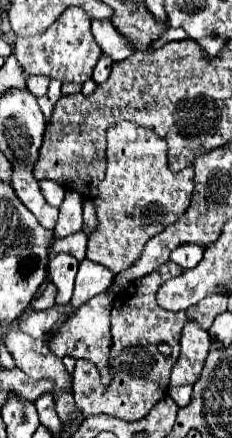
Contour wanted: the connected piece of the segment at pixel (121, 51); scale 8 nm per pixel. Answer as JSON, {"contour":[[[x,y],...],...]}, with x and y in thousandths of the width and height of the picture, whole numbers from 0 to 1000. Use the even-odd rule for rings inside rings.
{"contour":[[[422,43],[397,53],[397,75],[414,84],[414,98],[431,103],[440,121],[491,130],[491,139],[509,135],[543,135],[560,130],[586,112],[560,103],[560,94],[509,75],[483,53],[466,43]]]}

